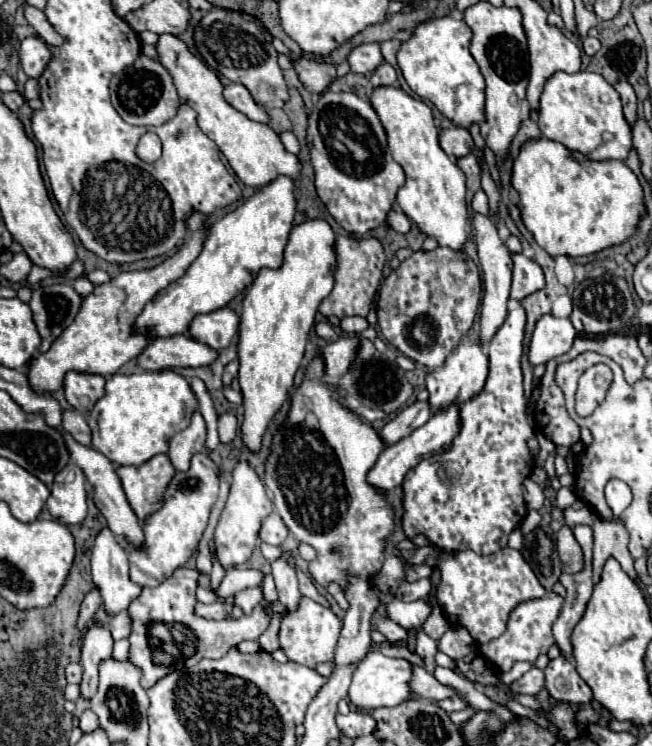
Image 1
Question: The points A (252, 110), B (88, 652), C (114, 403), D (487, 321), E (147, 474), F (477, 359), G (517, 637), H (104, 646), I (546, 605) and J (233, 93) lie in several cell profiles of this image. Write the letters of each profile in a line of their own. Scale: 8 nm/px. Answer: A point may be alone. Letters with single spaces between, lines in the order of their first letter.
A J
B H
C
D
E
F
G I

